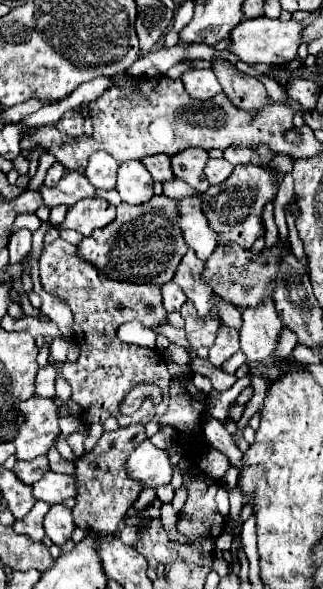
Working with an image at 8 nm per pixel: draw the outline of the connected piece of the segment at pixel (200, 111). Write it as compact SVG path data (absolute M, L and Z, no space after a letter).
M127 72L115 76L115 84L103 92L97 100L89 104L89 114L93 120L93 134L73 138L57 130L55 124L45 124L33 128L21 140L21 154L29 160L35 146L41 146L45 152L53 154L57 162L61 162L67 170L83 172L89 156L97 150L109 152L119 164L129 160L143 160L153 154L177 154L185 148L199 146L203 150L219 148L225 150L229 146L241 148L259 148L259 144L267 144L275 154L287 154L297 160L295 144L287 144L283 140L283 132L293 126L293 114L301 112L301 104L285 96L285 102L271 102L263 106L263 112L243 112L243 108L235 108L223 92L215 98L199 102L187 94L181 80L173 80L165 74L159 76L141 76L129 78Z

